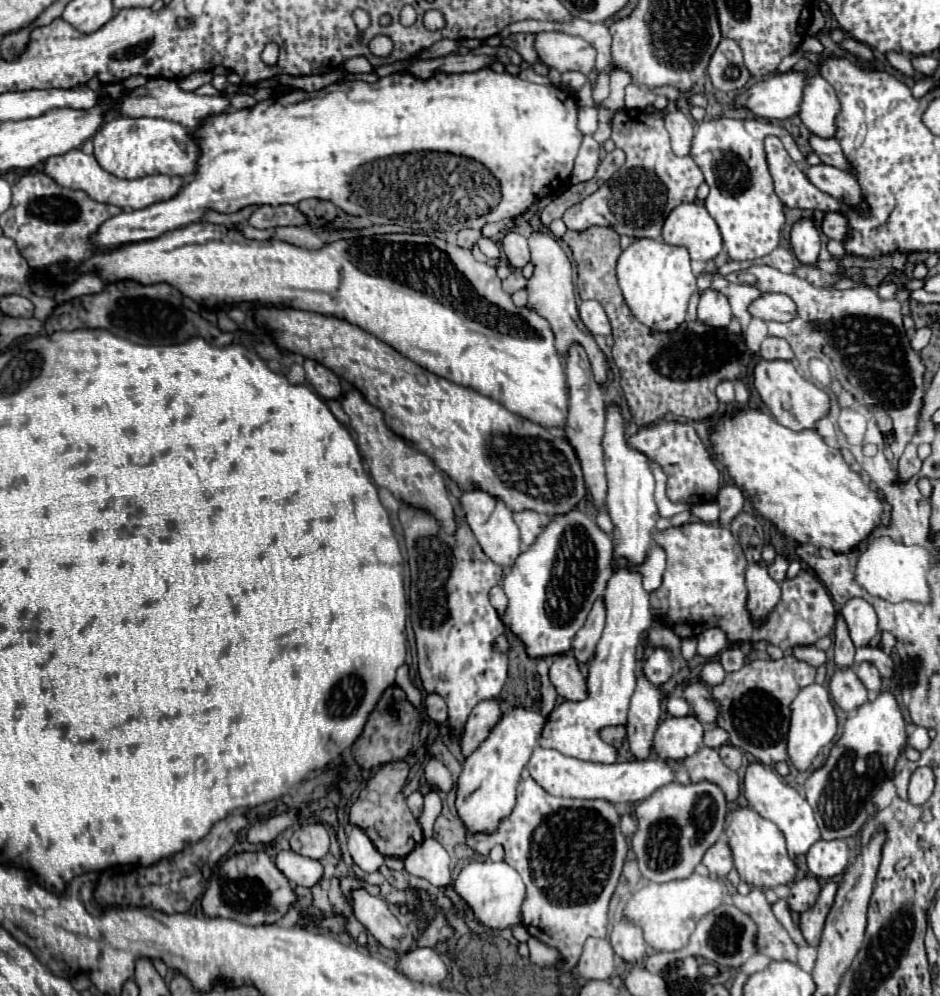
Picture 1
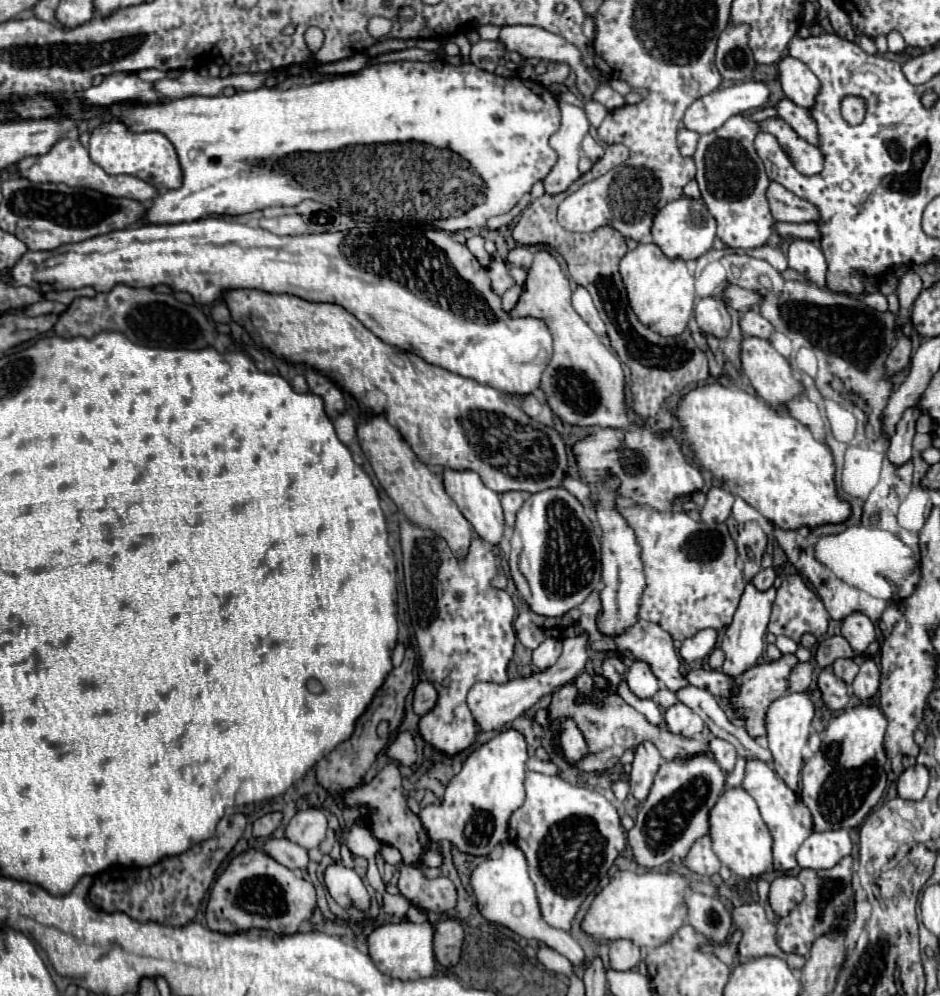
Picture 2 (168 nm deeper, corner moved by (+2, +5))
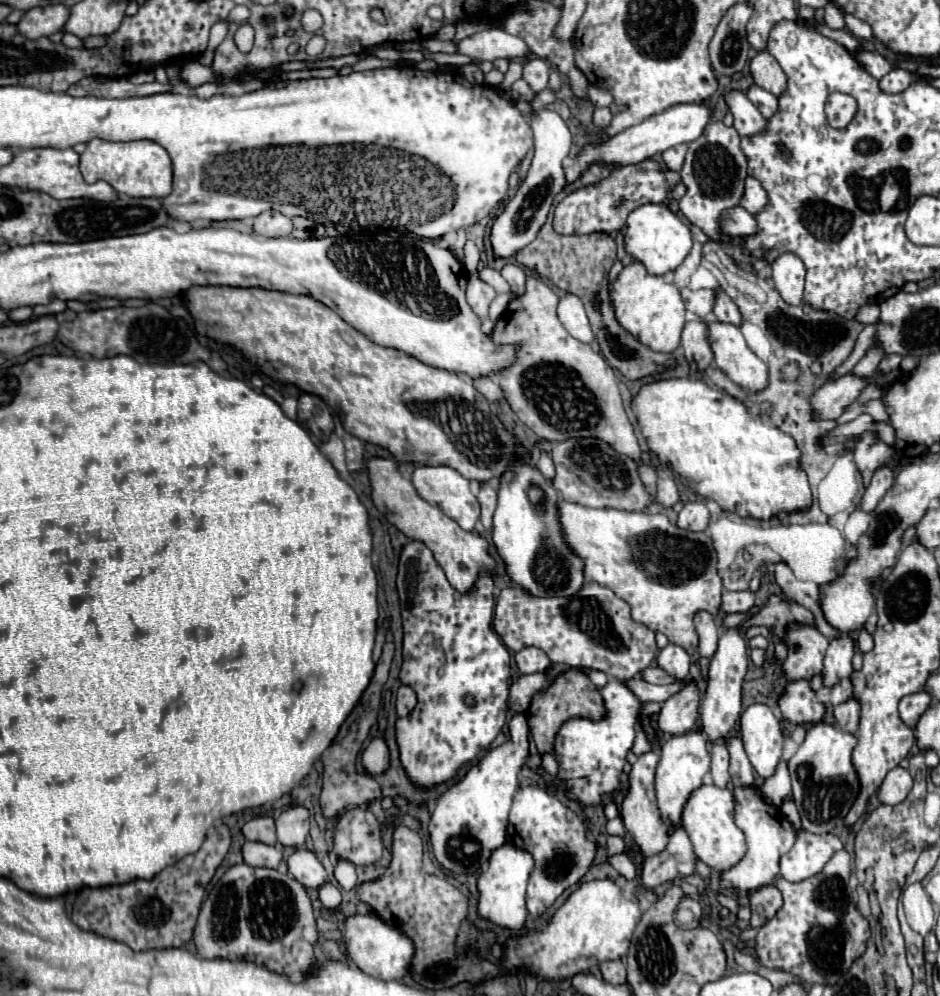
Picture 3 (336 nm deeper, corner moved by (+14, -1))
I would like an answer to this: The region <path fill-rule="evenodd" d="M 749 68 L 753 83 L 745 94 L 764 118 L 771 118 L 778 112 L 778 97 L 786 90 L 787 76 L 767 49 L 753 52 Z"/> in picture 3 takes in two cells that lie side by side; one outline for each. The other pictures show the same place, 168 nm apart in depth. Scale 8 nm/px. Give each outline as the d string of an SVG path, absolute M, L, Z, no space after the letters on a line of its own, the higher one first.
M768 50L755 51L749 59L749 70L753 83L779 97L786 90L787 76Z
M752 83L752 85L745 90L745 94L748 100L762 113L764 118L771 118L773 114L778 112L778 97L774 96L772 92L760 88L756 83Z

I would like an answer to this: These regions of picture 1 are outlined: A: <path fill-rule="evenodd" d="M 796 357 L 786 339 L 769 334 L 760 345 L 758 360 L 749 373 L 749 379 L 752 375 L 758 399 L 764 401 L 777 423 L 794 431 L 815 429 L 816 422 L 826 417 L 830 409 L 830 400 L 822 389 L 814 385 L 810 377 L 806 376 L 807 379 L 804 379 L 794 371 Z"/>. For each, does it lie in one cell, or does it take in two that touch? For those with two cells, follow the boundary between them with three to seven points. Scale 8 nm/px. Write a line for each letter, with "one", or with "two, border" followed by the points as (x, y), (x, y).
A: two, border (758, 358), (782, 358), (793, 361)

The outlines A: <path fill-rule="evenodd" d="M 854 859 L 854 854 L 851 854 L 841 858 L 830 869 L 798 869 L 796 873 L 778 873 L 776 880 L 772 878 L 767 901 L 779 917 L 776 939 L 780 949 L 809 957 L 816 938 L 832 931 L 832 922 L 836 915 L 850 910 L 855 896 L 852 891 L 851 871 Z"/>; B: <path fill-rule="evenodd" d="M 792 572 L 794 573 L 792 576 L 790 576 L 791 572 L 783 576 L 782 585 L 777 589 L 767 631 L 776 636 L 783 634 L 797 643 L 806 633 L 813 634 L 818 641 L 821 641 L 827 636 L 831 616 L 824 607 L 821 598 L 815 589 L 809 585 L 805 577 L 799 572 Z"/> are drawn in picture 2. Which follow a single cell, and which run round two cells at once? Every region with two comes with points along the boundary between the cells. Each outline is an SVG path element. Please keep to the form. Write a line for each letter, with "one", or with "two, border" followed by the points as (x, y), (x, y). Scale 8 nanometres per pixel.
A: two, border (796, 873), (797, 879), (803, 886), (803, 898), (786, 915), (779, 917)
B: one

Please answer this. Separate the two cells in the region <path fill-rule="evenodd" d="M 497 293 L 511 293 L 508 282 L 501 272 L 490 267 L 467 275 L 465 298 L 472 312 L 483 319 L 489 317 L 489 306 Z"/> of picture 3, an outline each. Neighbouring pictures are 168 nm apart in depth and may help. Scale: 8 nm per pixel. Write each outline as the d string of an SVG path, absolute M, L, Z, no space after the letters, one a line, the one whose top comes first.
M485 267L483 270L478 271L481 280L494 287L496 293L511 293L508 282L501 276L501 272L496 271L490 267Z
M478 271L467 275L465 298L470 308L472 308L472 312L475 312L476 316L483 319L489 317L489 306L497 293L494 287L481 280L478 276Z

